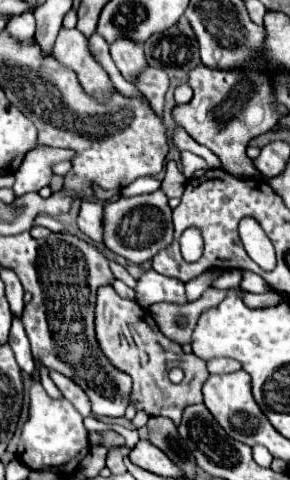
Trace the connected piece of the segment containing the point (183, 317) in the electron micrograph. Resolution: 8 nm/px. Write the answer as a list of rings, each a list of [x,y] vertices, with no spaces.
[[[208,288],[202,294],[202,298],[198,298],[196,302],[190,302],[184,306],[166,304],[166,302],[155,303],[150,306],[148,311],[166,338],[170,338],[178,344],[190,344],[198,316],[206,308],[220,304],[226,294],[228,294],[228,290]]]

